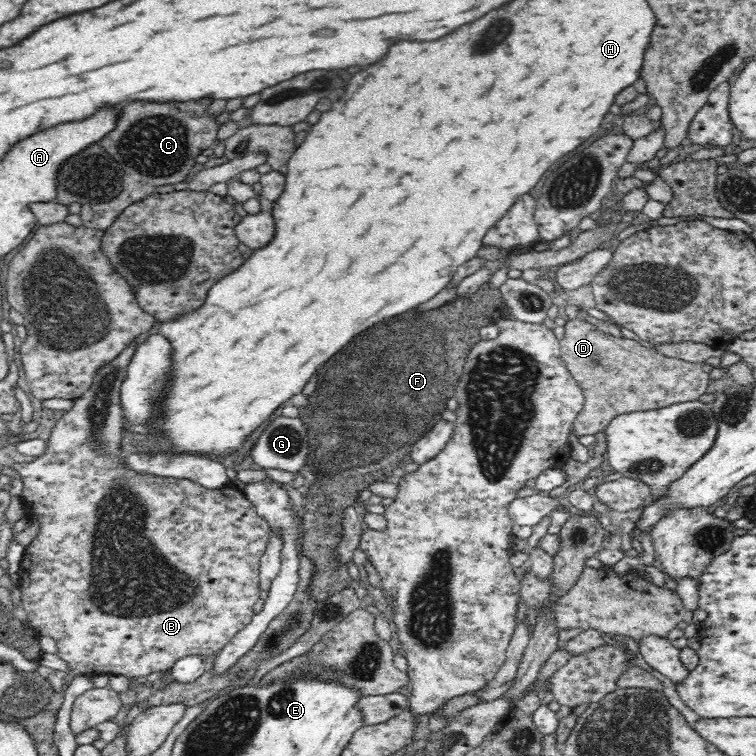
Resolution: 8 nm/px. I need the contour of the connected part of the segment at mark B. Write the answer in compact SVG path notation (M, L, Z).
M130 346L130 352L119 354L118 358L104 364L96 372L91 388L73 401L74 406L70 410L59 414L44 455L36 457L32 462L13 466L13 469L20 474L23 484L21 498L25 505L25 514L29 516L29 520L32 520L32 524L40 523L40 532L25 548L20 563L18 585L21 592L21 606L27 612L29 625L41 636L51 636L56 641L57 657L62 658L70 669L65 674L67 686L76 675L122 675L128 679L135 679L172 669L177 660L190 655L214 657L236 636L237 632L252 622L252 616L254 616L252 606L260 603L259 568L266 545L270 541L271 529L256 512L252 501L243 493L243 490L233 483L208 489L192 480L156 476L129 470L127 466L124 466L125 458L122 458L120 451L122 431L125 430L120 388L127 375L127 368L133 354L134 346Z

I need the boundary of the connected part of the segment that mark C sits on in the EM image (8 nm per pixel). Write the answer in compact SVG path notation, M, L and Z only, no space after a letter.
M212 98L190 102L142 102L132 100L122 108L120 124L108 134L100 146L112 156L123 172L123 187L119 195L108 202L82 205L79 215L83 225L96 230L106 230L114 224L124 208L144 200L159 186L186 181L196 156L217 144L220 125L214 115L206 112Z

